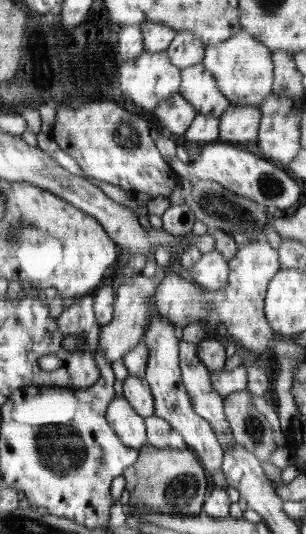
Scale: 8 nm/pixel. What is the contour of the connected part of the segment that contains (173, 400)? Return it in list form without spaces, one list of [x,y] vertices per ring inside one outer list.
[[[155,306],[153,312],[151,312],[151,320],[149,320],[149,326],[147,326],[143,338],[143,341],[150,349],[144,377],[147,379],[154,397],[154,415],[158,416],[158,418],[164,418],[170,424],[170,428],[179,432],[187,444],[187,448],[193,451],[201,465],[213,474],[218,468],[221,468],[224,452],[210,423],[199,414],[196,414],[182,382],[181,368],[179,366],[179,339],[174,324],[169,322],[165,316],[159,314],[159,310]]]

